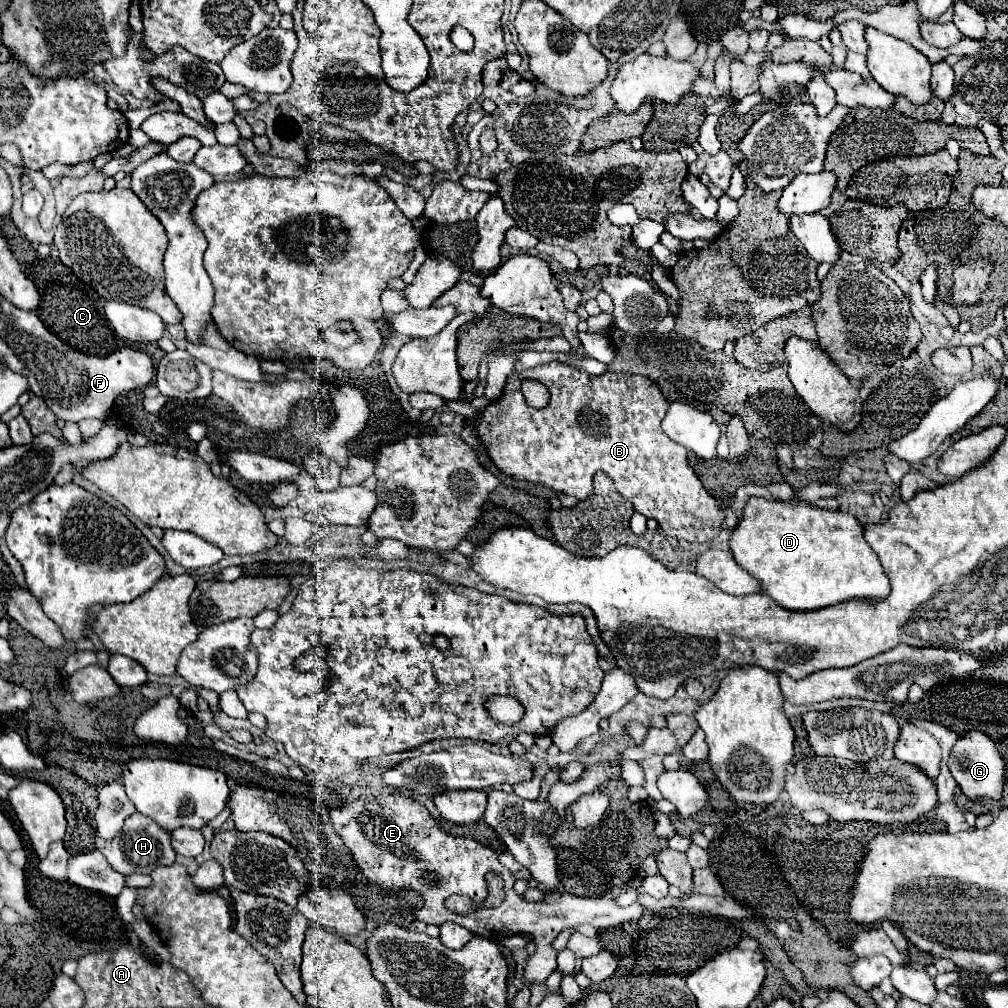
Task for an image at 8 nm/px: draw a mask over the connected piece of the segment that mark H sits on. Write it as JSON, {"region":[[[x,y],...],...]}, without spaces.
{"region":[[[135,812],[125,820],[121,832],[105,844],[103,854],[117,872],[125,874],[151,874],[155,868],[169,866],[175,862],[175,850],[171,848],[169,832],[159,828],[157,822],[153,822],[149,816],[143,816],[139,812]]]}

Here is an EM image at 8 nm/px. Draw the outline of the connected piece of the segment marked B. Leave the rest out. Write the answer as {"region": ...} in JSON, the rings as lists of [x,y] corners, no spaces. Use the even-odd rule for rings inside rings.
{"region":[[[549,362],[549,364],[541,364],[541,366],[535,366],[535,368],[529,368],[529,370],[523,370],[519,374],[511,374],[507,378],[507,386],[503,390],[503,396],[489,402],[481,412],[479,412],[479,418],[475,420],[475,434],[479,436],[479,440],[483,442],[491,462],[509,478],[515,478],[515,480],[525,480],[529,484],[543,484],[559,494],[567,494],[567,496],[573,496],[577,500],[587,500],[593,492],[593,476],[597,470],[603,470],[615,484],[617,492],[633,504],[633,508],[643,514],[645,518],[655,518],[659,522],[659,528],[661,532],[667,536],[667,538],[677,538],[677,540],[685,540],[685,542],[691,542],[691,544],[709,544],[719,532],[721,532],[721,524],[725,520],[725,512],[721,510],[721,506],[717,504],[717,500],[703,488],[701,480],[695,476],[693,468],[689,466],[687,462],[687,450],[673,442],[661,428],[661,420],[663,416],[667,414],[667,408],[669,408],[669,400],[661,394],[661,390],[657,388],[657,384],[653,380],[649,380],[647,376],[637,376],[637,374],[615,374],[615,372],[605,372],[601,376],[589,376],[585,372],[577,372],[575,368],[563,364],[563,362]],[[523,378],[531,378],[531,380],[539,380],[541,384],[545,384],[545,388],[549,390],[551,398],[549,398],[549,404],[545,408],[531,408],[523,394],[521,394],[521,380]]]}

